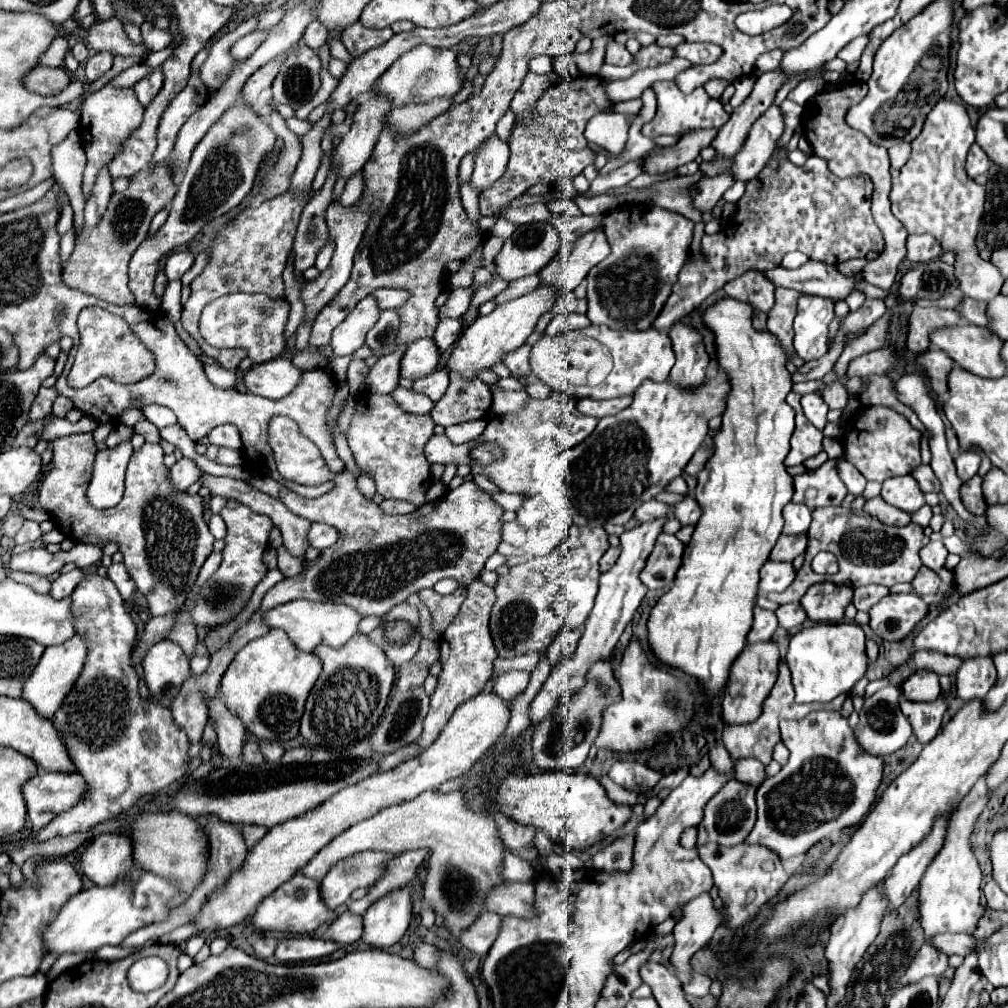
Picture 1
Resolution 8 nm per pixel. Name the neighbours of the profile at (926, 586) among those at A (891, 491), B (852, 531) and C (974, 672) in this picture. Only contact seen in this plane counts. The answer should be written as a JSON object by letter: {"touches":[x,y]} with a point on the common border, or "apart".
{"A":"apart","B":{"touches":[915,574]},"C":"apart"}

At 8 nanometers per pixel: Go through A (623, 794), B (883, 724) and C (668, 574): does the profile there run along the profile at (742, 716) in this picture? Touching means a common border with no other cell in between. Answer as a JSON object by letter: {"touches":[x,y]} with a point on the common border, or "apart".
{"A":"apart","B":"apart","C":"apart"}

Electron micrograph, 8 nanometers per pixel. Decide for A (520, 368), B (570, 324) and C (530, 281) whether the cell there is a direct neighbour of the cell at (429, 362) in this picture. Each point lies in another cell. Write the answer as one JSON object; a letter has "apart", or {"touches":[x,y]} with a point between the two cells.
{"A":"apart","B":"apart","C":"apart"}

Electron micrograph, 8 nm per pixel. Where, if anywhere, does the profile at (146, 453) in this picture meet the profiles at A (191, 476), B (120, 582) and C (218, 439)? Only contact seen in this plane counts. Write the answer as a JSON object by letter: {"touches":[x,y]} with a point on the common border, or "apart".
{"A":{"touches":[171,485]},"B":{"touches":[130,575]},"C":"apart"}

